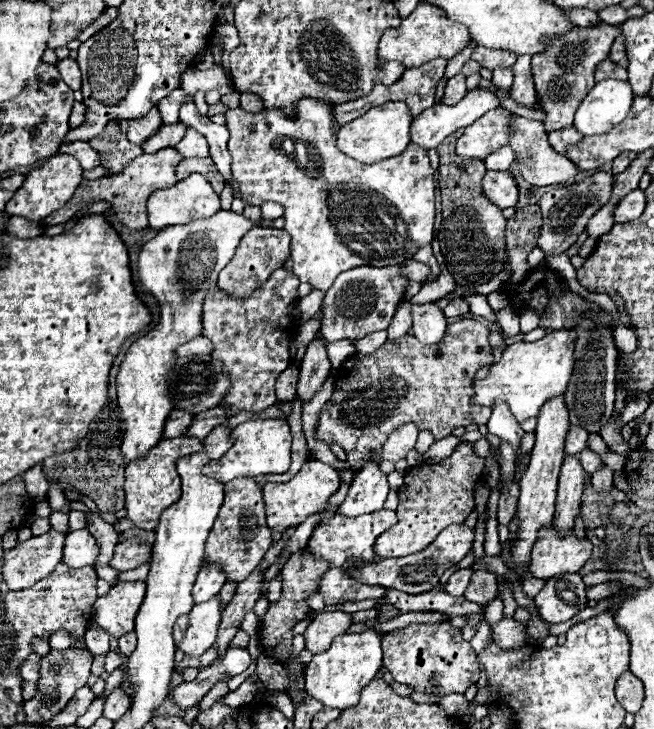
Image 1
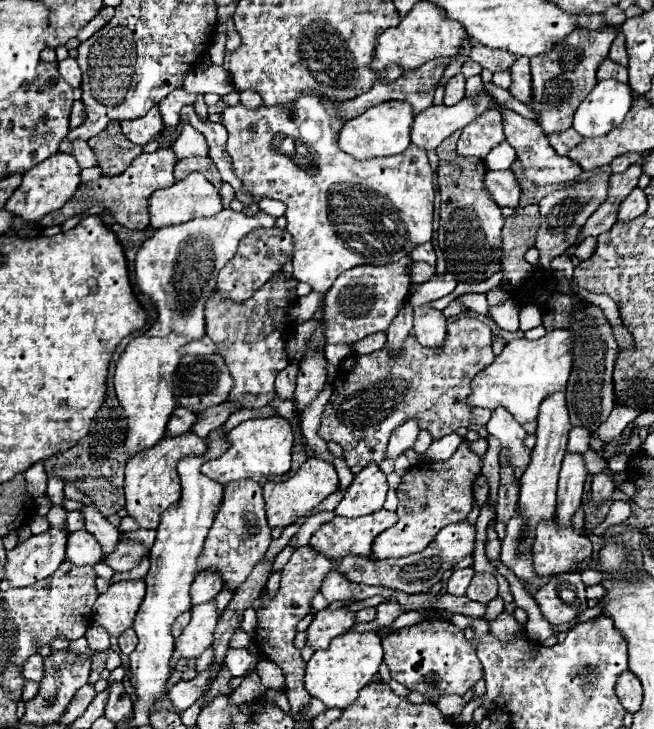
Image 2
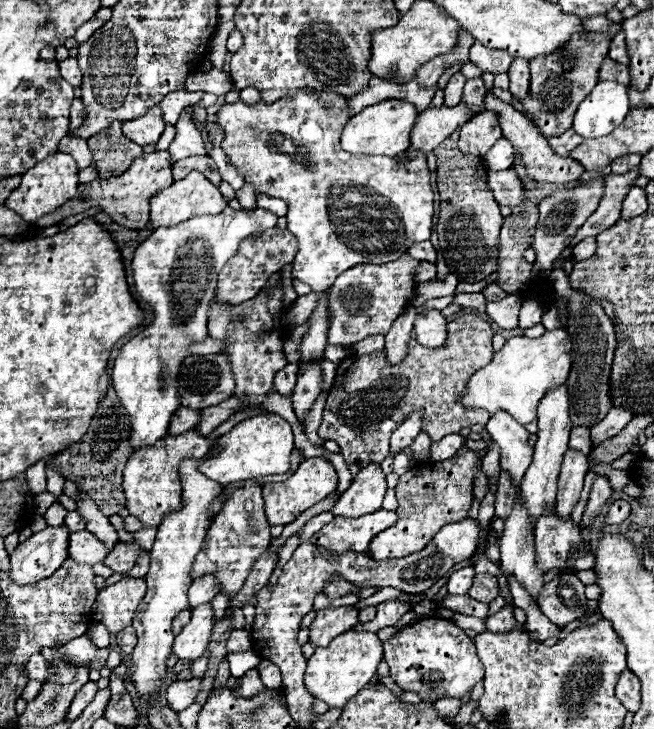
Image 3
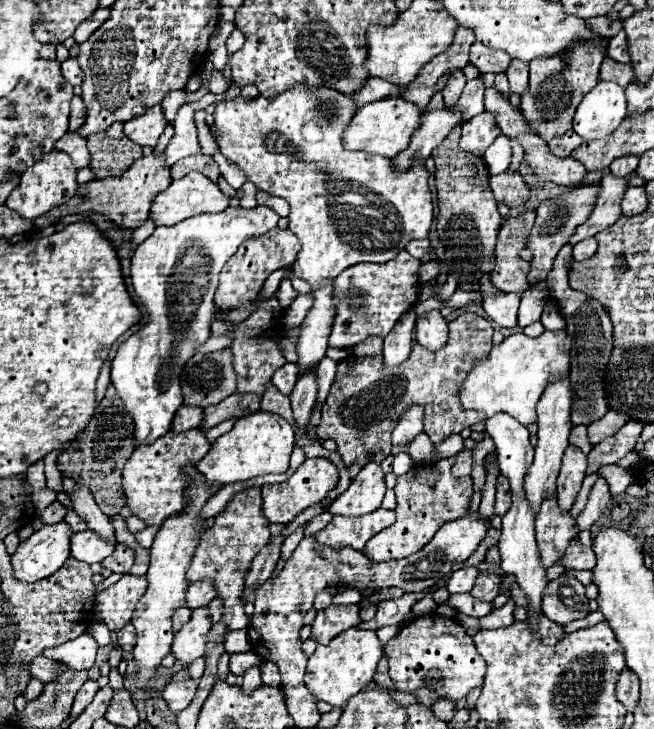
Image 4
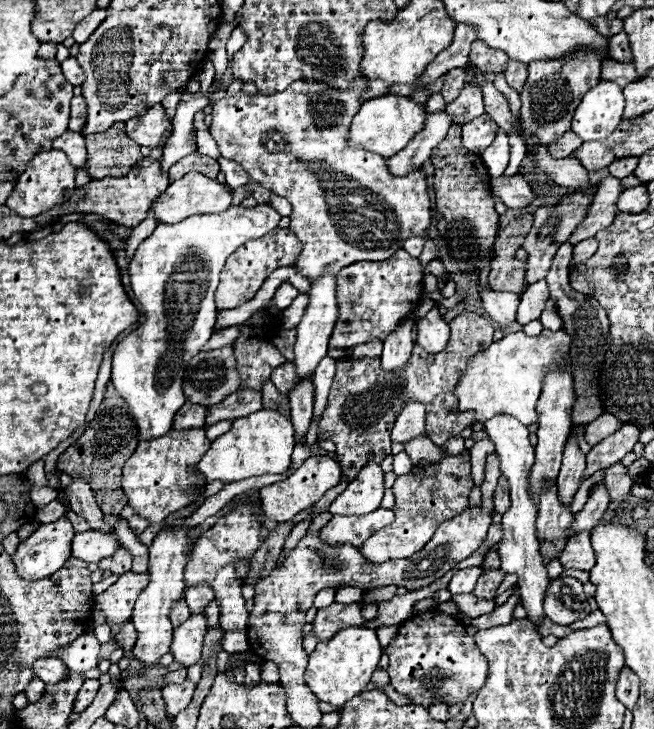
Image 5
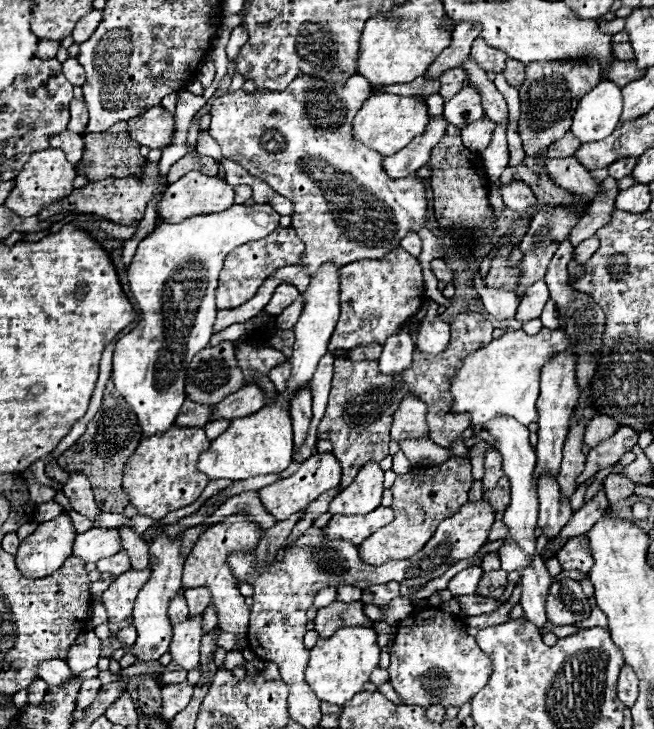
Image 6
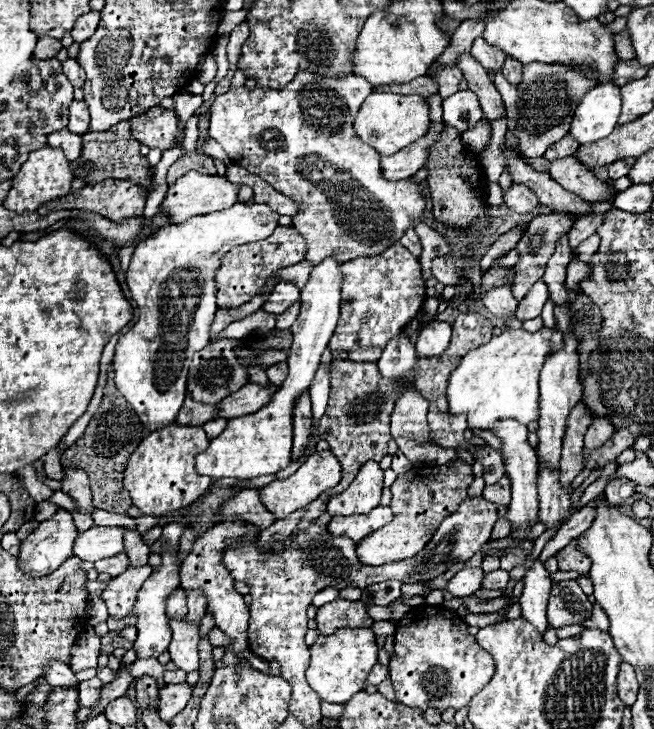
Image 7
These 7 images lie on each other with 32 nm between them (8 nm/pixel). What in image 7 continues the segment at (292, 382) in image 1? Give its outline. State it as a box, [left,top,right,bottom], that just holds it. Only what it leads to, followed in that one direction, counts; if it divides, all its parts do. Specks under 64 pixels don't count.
[266,362,288,388]

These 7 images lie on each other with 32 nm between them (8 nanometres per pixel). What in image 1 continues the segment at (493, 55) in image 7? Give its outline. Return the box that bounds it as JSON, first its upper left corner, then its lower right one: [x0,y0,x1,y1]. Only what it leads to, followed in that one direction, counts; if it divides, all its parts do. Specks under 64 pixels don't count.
[472,46,516,70]

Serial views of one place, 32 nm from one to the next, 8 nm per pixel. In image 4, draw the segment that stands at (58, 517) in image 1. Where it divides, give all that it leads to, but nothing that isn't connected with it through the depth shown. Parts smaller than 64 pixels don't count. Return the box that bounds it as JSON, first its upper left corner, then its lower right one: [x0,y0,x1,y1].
[40,502,66,524]

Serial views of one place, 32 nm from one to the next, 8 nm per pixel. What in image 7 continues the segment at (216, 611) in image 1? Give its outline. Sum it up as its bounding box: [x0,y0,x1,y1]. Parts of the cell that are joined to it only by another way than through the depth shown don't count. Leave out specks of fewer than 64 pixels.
[170,622,200,672]

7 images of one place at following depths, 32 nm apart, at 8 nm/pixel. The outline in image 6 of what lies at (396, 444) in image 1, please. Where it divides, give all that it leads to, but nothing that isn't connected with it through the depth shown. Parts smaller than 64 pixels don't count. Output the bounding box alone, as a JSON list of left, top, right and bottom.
[392,396,426,440]

